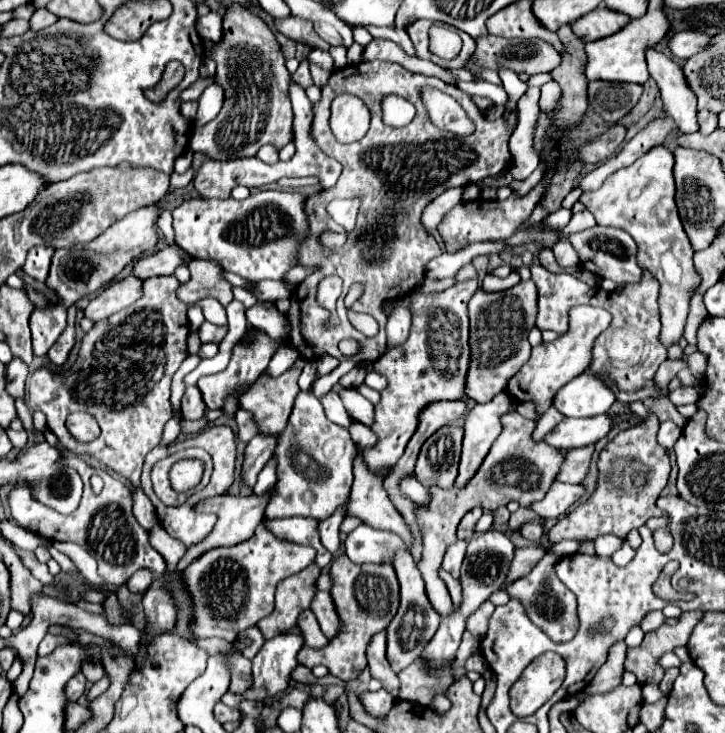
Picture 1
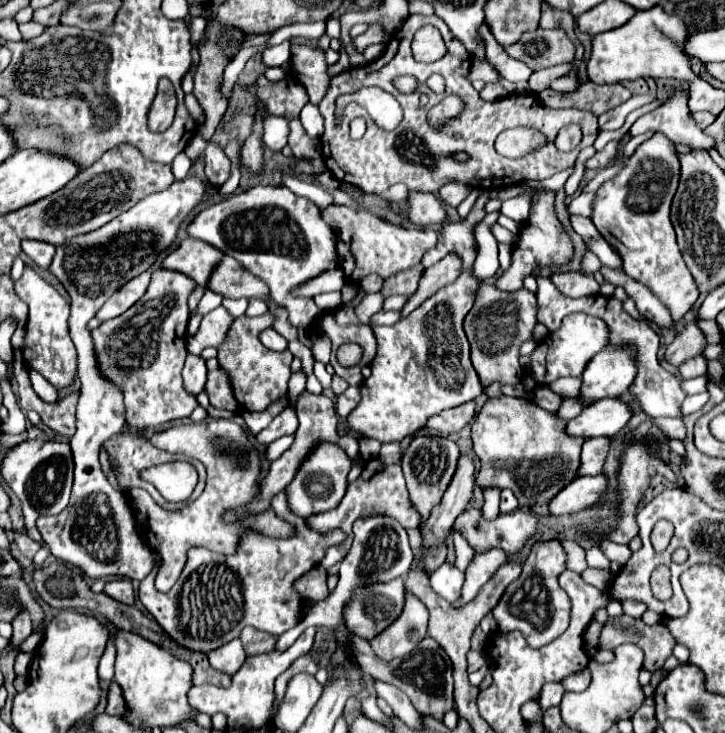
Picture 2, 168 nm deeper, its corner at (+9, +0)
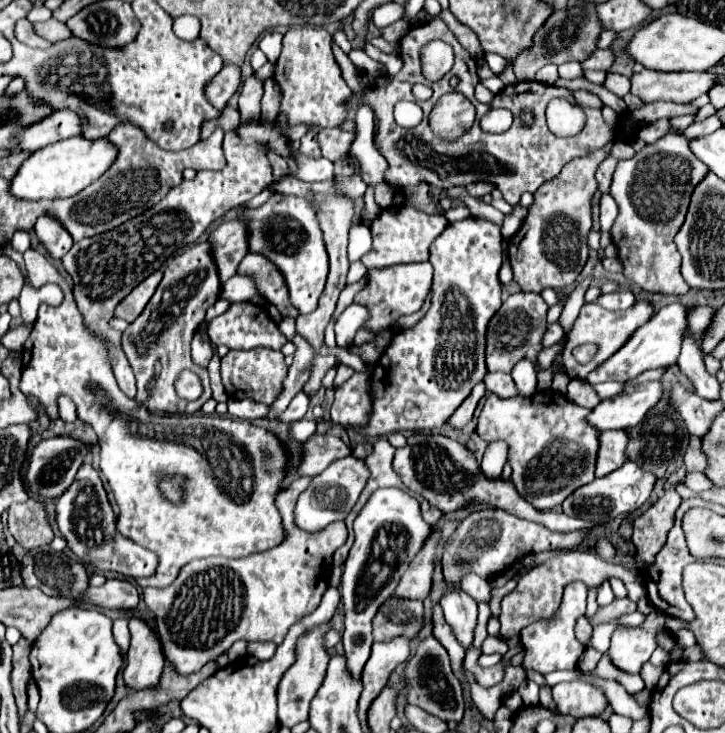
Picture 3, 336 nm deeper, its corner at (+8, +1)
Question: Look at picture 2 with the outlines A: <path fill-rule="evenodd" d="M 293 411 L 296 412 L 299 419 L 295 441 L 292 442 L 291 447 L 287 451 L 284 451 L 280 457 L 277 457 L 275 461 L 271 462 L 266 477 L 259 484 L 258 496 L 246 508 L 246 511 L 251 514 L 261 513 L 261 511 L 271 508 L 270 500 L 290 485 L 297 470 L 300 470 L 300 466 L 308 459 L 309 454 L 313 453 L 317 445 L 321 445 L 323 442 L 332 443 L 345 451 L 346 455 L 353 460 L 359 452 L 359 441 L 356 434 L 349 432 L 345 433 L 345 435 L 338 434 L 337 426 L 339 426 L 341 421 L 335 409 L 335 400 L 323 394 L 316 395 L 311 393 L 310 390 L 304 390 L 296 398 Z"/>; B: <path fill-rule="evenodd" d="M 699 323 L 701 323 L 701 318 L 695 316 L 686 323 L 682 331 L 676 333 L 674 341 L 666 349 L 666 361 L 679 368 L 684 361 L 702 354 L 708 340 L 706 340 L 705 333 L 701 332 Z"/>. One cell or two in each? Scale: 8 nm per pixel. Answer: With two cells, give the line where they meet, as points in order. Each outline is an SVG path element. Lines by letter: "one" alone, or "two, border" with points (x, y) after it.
A: one
B: one

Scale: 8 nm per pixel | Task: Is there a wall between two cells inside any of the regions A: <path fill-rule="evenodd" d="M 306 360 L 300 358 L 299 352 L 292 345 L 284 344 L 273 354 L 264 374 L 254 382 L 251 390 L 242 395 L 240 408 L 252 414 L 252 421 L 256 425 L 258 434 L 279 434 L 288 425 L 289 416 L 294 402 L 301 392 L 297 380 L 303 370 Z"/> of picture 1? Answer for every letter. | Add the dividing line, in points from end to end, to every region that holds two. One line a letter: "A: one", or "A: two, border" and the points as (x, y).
A: two, border (299, 357), (280, 375), (276, 377), (263, 375)

